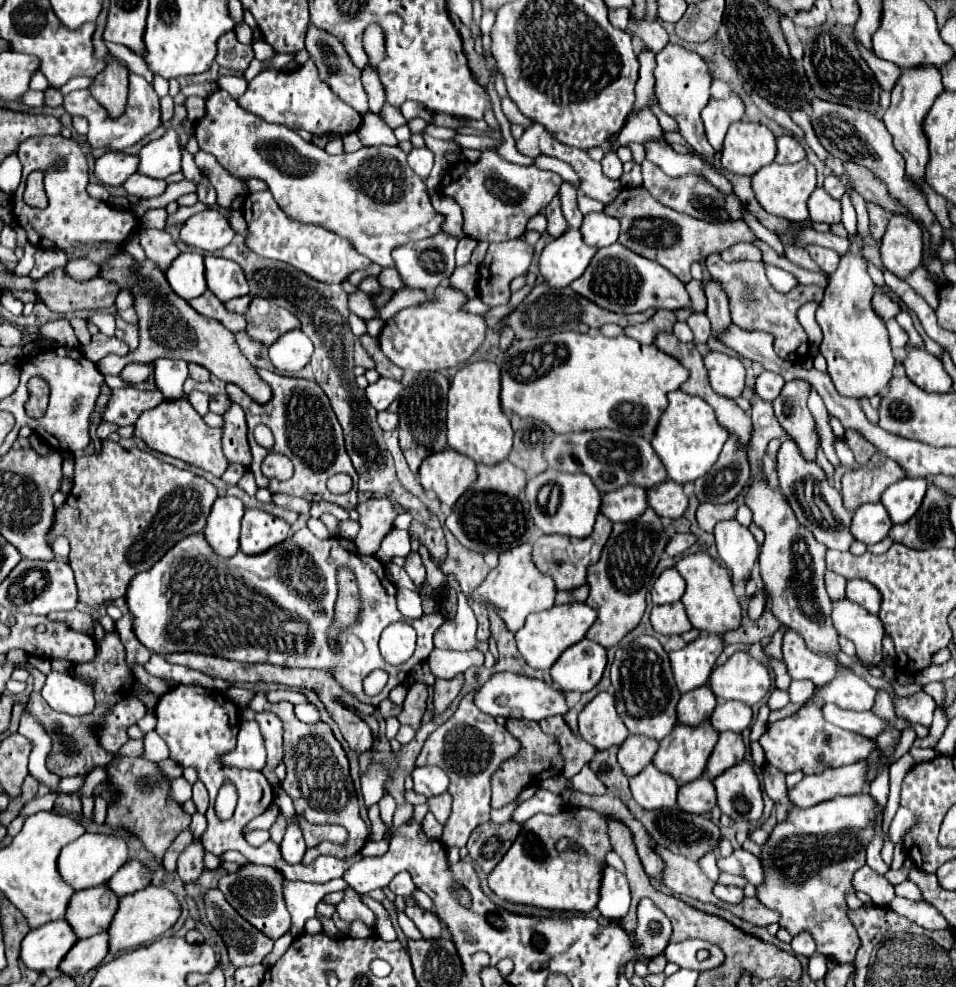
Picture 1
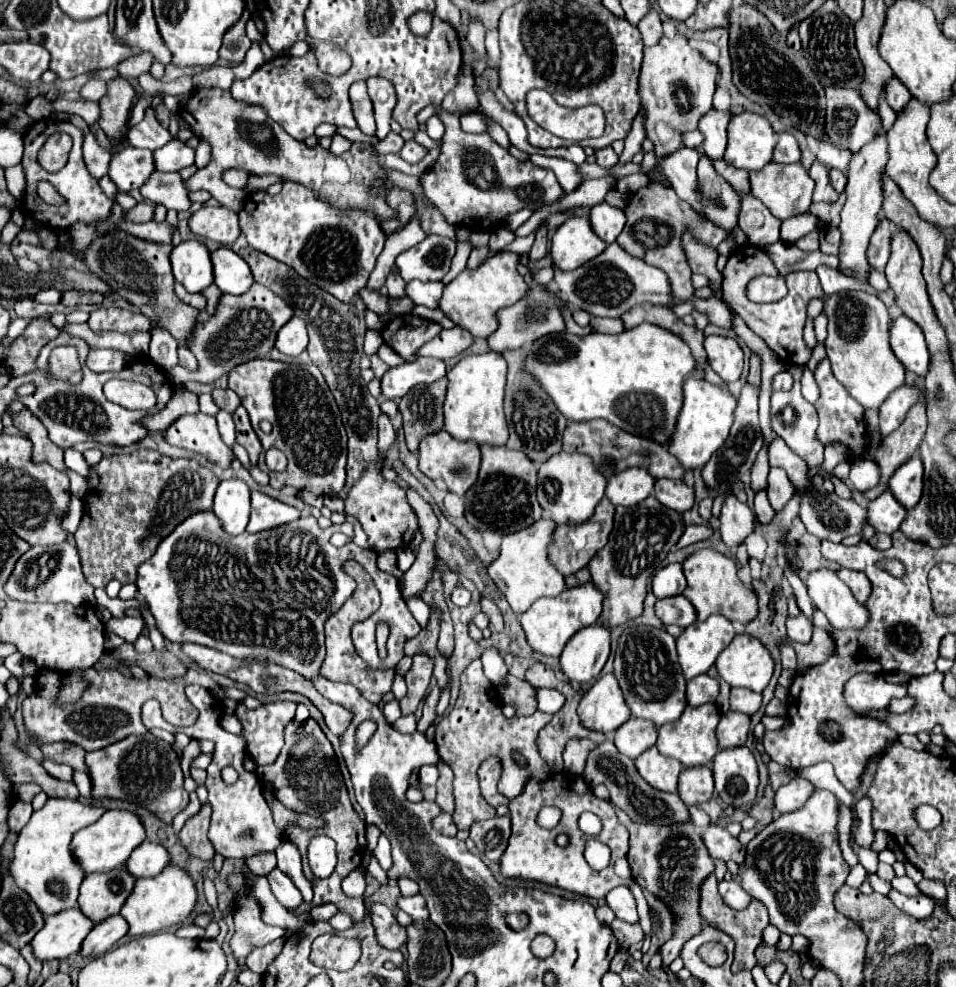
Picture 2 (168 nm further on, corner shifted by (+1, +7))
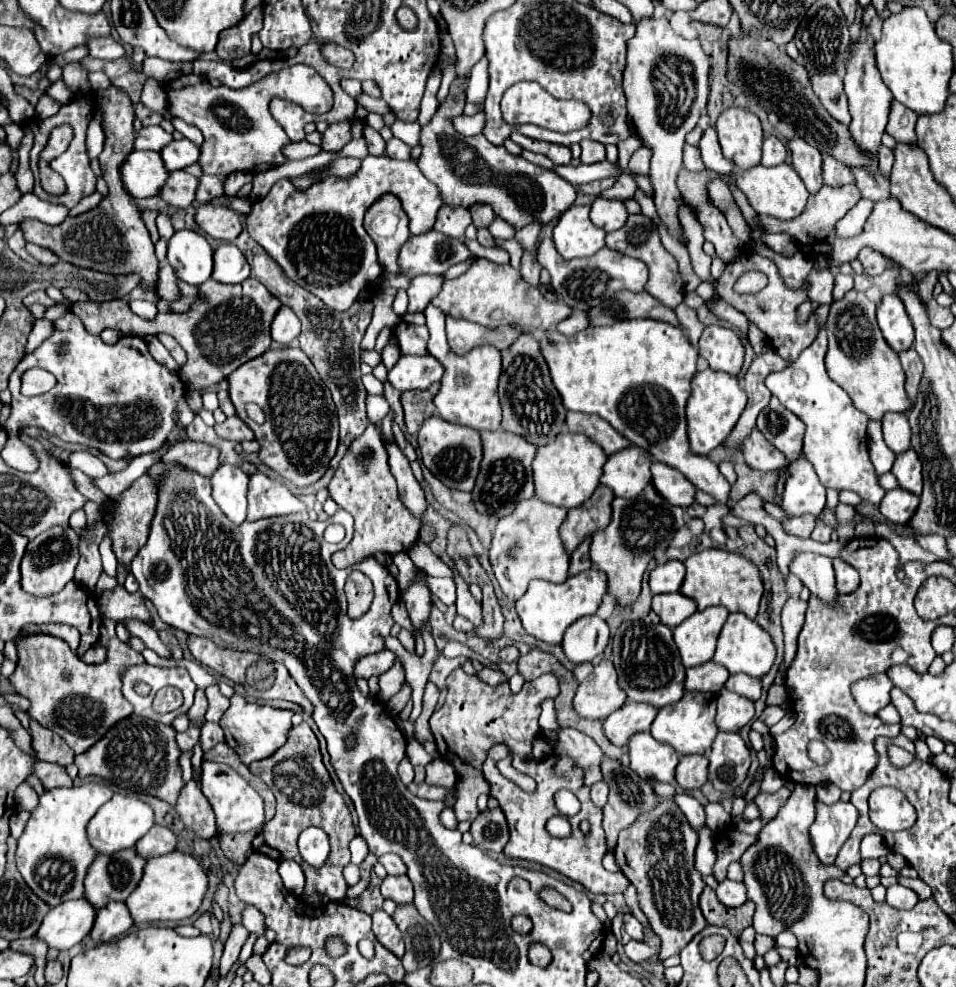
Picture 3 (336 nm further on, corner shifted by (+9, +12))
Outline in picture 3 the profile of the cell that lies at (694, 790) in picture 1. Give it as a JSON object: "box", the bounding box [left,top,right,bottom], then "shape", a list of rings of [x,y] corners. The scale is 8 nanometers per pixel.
{"box":[675,756,707,792],"shape":[[[681,756],[675,780],[687,792],[701,788],[707,782],[707,756]]]}

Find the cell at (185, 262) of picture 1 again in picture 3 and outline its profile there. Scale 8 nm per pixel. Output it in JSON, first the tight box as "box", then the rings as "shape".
{"box":[167,230,213,286],"shape":[[[179,230],[169,240],[167,260],[175,268],[179,280],[199,286],[211,278],[213,250],[203,234],[193,230]]]}

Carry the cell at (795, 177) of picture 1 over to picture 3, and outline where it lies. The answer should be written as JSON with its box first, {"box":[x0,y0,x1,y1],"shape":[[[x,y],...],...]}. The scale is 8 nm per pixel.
{"box":[735,164,809,220],"shape":[[[759,164],[749,170],[737,170],[735,182],[737,182],[737,188],[747,196],[749,204],[755,208],[757,214],[767,214],[767,216],[773,216],[779,220],[789,220],[789,218],[795,218],[797,214],[801,214],[801,210],[805,208],[807,198],[809,198],[805,184],[801,182],[799,174],[789,164],[779,164],[773,168]]]}

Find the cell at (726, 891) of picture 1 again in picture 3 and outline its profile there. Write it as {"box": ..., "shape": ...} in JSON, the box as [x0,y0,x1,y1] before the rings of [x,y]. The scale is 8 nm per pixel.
{"box":[717,880,747,908],"shape":[[[723,880],[719,886],[717,886],[717,896],[719,900],[729,906],[729,908],[737,908],[741,906],[747,896],[745,896],[745,884],[743,882],[731,882],[731,880]]]}

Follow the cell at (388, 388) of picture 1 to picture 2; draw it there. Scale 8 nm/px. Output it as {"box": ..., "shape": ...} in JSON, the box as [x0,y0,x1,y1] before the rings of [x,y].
{"box":[381,357,447,401],"shape":[[[423,357],[423,359],[417,359],[413,363],[393,367],[381,379],[383,397],[399,401],[413,387],[429,385],[429,383],[445,377],[445,373],[447,373],[445,363],[441,359],[431,359],[431,357]]]}

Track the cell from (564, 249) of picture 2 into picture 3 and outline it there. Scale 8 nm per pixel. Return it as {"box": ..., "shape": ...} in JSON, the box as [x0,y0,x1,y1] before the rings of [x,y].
{"box":[553,204,605,260],"shape":[[[589,204],[571,206],[559,216],[553,228],[553,242],[565,260],[587,258],[605,246],[605,232],[589,220]]]}

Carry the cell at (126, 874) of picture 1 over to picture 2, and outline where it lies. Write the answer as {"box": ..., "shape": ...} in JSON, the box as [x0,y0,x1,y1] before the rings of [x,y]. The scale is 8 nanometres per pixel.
{"box":[127,841,171,877],"shape":[[[143,841],[131,853],[131,857],[127,861],[127,869],[135,877],[155,877],[155,875],[159,875],[159,871],[165,865],[169,865],[169,861],[171,861],[171,857],[161,843]]]}

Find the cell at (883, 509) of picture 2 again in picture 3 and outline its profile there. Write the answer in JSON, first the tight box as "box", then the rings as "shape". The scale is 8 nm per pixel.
{"box":[879,488,919,524],"shape":[[[895,488],[883,496],[879,510],[885,520],[893,524],[907,524],[907,520],[913,516],[913,510],[917,508],[917,502],[919,502],[919,496],[913,496],[907,490]]]}

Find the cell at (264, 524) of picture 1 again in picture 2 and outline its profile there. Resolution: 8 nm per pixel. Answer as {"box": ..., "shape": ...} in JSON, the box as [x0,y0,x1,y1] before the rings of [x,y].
{"box":[247,491,301,533],"shape":[[[253,491],[251,493],[251,519],[249,519],[247,531],[259,533],[259,531],[273,529],[283,523],[295,521],[299,517],[301,517],[299,509],[295,509],[275,497],[269,497],[261,491]]]}

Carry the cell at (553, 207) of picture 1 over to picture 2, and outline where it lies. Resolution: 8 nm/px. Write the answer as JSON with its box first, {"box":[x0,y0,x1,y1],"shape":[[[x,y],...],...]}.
{"box":[529,227,549,261],"shape":[[[541,227],[537,231],[537,239],[535,239],[535,243],[533,243],[531,251],[529,251],[529,259],[531,261],[539,261],[539,259],[543,259],[547,255],[547,241],[549,241],[547,227]]]}

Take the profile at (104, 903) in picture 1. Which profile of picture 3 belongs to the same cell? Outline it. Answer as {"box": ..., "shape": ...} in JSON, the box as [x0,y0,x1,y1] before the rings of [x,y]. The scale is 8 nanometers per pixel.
{"box":[85,850,145,910],"shape":[[[135,850],[97,856],[85,876],[85,898],[99,910],[107,902],[123,902],[141,880],[145,860]]]}

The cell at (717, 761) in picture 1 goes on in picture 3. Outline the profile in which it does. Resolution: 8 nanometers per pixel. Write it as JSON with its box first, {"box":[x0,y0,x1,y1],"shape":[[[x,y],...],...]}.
{"box":[715,690,755,732],"shape":[[[729,690],[719,692],[715,724],[721,732],[739,732],[739,728],[743,728],[753,716],[755,716],[753,702]]]}

